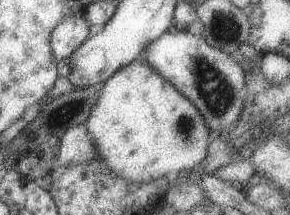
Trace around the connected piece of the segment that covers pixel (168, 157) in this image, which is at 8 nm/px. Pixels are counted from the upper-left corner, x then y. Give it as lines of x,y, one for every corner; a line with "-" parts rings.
140,59
116,71
102,84
85,128
92,135
101,160
106,161
114,173
132,183
150,182
166,176
178,177
180,171
194,169
205,159
212,142
210,129
194,103
155,68

